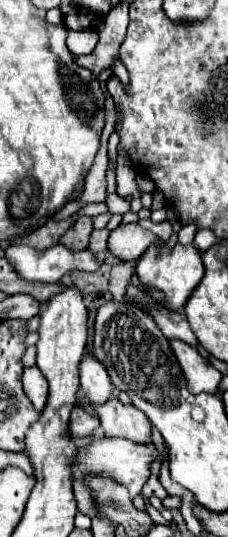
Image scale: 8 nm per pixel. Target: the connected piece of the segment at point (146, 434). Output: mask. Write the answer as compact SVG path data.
M114 394L106 404L94 406L98 412L98 418L102 422L102 430L106 436L122 436L138 444L150 444L152 442L152 426L146 414L142 414L138 408L120 404L118 396Z

